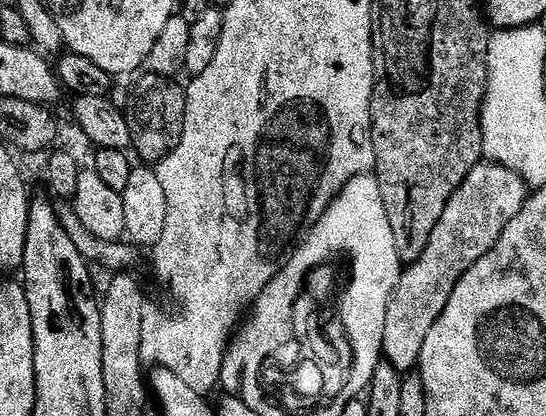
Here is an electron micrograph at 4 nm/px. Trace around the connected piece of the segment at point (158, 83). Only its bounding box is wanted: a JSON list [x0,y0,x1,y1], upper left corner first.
[126,73,188,165]

